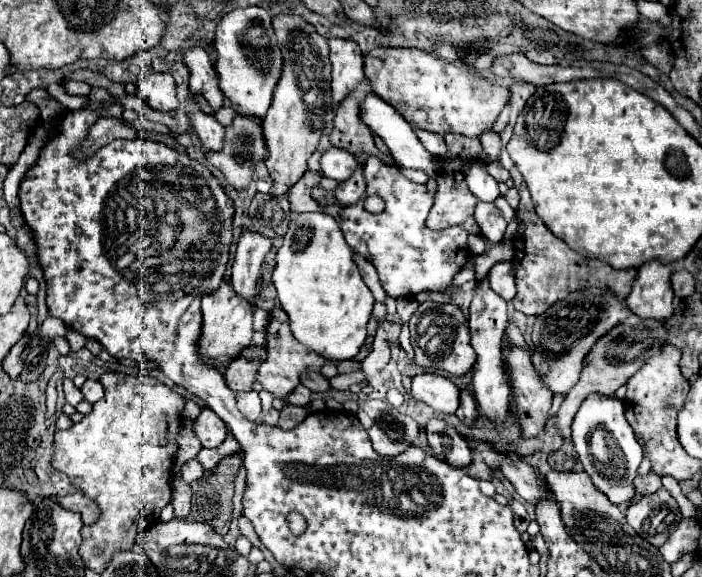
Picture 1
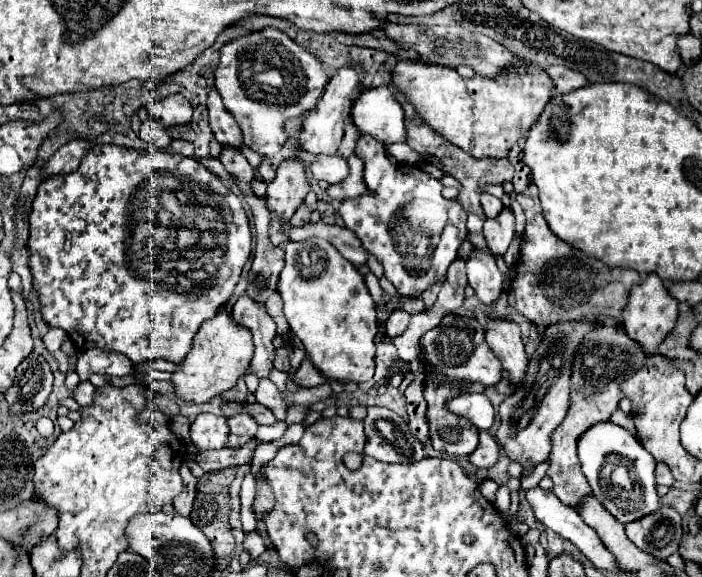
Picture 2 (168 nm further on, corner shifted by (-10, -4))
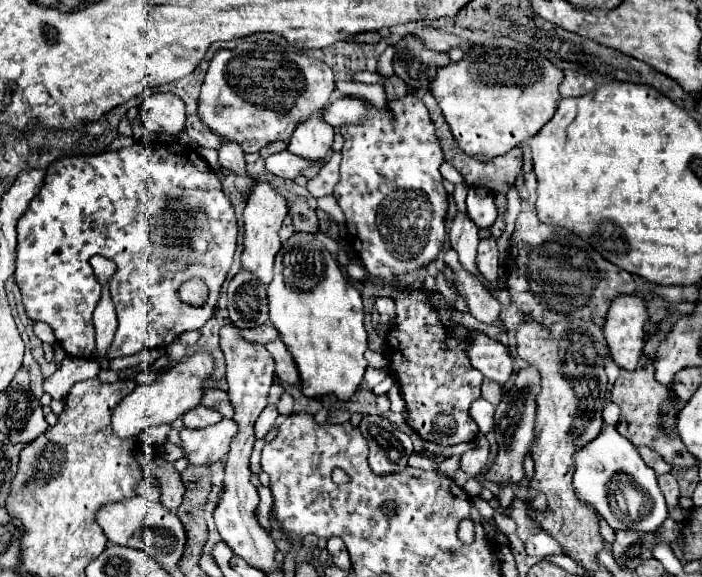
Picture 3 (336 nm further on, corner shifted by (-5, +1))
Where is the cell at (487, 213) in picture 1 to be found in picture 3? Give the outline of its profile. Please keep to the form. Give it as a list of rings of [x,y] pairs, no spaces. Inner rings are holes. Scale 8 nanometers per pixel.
[[[485,238],[479,242],[479,256],[477,256],[477,266],[479,272],[489,280],[497,280],[497,270],[499,270],[499,250],[497,250],[497,238]]]

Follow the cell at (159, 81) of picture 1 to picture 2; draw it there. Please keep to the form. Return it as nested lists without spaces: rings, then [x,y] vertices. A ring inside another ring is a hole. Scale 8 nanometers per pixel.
[[[168,95],[150,105],[150,117],[162,125],[182,125],[192,119],[192,105],[182,95]]]

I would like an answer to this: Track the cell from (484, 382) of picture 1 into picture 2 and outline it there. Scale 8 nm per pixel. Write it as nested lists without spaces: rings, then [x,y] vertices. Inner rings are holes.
[[[474,247],[466,259],[468,283],[476,291],[476,297],[486,305],[494,307],[496,299],[502,293],[504,275],[496,267],[496,259],[490,253]]]

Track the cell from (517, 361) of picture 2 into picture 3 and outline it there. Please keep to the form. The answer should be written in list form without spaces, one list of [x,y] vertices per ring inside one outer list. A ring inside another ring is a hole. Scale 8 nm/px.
[[[455,250],[445,252],[445,264],[451,266],[453,272],[455,272],[455,288],[467,300],[469,312],[479,322],[495,326],[499,322],[499,300],[481,284],[479,278],[467,274],[461,268]]]

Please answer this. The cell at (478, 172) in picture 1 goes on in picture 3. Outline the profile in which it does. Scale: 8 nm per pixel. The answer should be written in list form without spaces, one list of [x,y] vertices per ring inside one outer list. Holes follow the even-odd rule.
[[[469,188],[469,196],[467,196],[467,214],[469,218],[479,226],[479,228],[487,228],[495,222],[497,218],[497,208],[493,204],[493,194],[487,190],[479,190],[479,188]]]

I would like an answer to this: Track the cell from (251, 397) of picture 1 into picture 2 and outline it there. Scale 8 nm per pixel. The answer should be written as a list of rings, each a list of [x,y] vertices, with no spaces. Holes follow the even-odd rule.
[[[236,415],[236,417],[228,419],[228,427],[230,427],[230,435],[228,435],[226,447],[238,449],[256,435],[258,423],[250,415]]]

